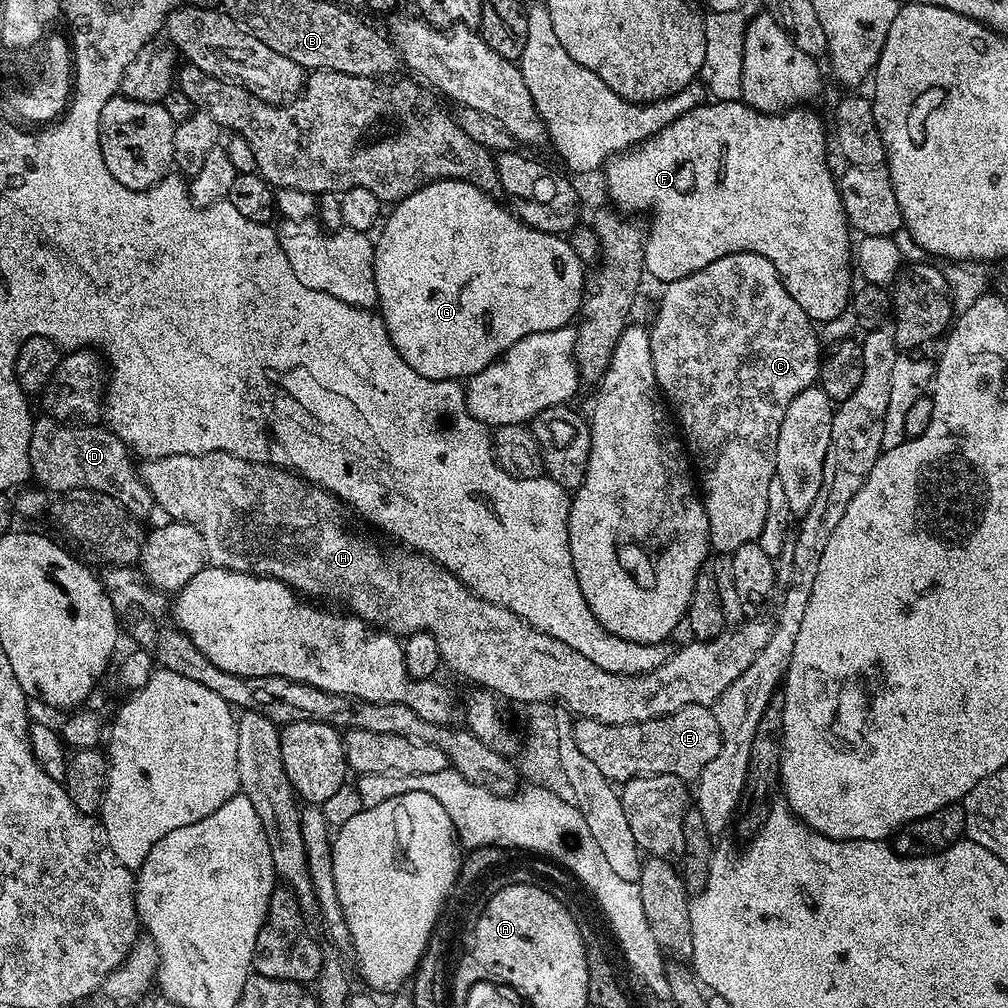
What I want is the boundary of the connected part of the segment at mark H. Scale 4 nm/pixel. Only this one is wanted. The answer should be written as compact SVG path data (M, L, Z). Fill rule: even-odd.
M209 450L206 454L174 454L157 460L144 460L139 465L139 470L140 477L143 478L150 490L155 507L159 511L161 508L168 515L165 517L182 524L194 526L194 530L198 530L198 534L202 534L204 555L211 567L245 572L251 576L271 576L273 580L281 580L289 588L303 594L305 597L316 598L312 596L321 596L324 600L333 600L334 603L341 604L341 606L336 606L347 610L351 615L359 616L360 619L367 620L369 624L385 632L391 632L400 638L408 637L411 632L434 634L434 638L438 642L441 661L447 667L449 664L458 675L465 676L468 680L473 680L471 682L473 685L489 692L495 692L497 697L503 698L505 701L507 701L506 699L518 700L522 704L530 704L529 706L544 706L548 704L547 700L557 700L554 701L557 705L567 708L568 711L580 718L594 719L600 723L608 724L644 723L650 719L672 715L678 710L689 708L691 704L715 705L716 699L722 694L722 690L726 690L726 686L730 686L730 682L734 682L734 678L738 678L738 674L742 674L742 670L746 670L746 666L750 666L750 662L754 662L754 658L758 658L758 654L762 654L762 650L766 647L766 642L770 642L773 625L769 621L767 624L766 621L760 620L761 618L748 618L739 626L733 627L731 630L725 630L721 636L713 640L693 639L691 641L692 644L678 649L677 652L673 651L668 659L652 672L645 672L639 676L619 676L616 672L607 672L598 666L594 666L594 662L590 662L590 658L586 658L578 650L566 646L562 641L547 636L545 632L539 632L538 629L533 628L527 620L524 620L518 614L497 604L486 602L480 596L475 596L450 570L446 570L440 563L424 555L423 552L415 550L380 552L379 546L371 544L366 537L359 536L356 532L348 532L347 526L344 525L345 505L332 493L324 488L319 488L317 484L309 484L303 476L287 468L276 468L273 464L255 464L250 462L248 458L238 458L234 454L226 454L222 450Z

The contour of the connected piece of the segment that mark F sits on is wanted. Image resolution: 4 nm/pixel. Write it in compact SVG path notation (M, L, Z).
M718 100L715 102L707 102L708 104L700 104L697 108L692 108L687 112L687 110L681 111L680 117L678 117L674 122L670 122L670 126L666 126L657 136L651 136L648 140L644 140L641 144L636 145L634 148L628 149L627 152L620 153L619 156L613 156L611 160L608 161L606 167L603 169L602 175L604 175L604 184L608 187L608 196L613 205L621 213L624 214L636 214L632 212L652 212L652 225L647 225L646 228L646 239L644 241L644 267L646 269L647 275L649 277L653 276L656 280L664 280L663 282L671 282L674 280L681 280L686 278L690 274L694 274L698 270L702 270L706 266L710 266L710 262L714 262L718 258L723 256L729 256L735 252L753 252L754 254L762 254L770 262L774 262L774 266L778 270L778 274L782 278L782 286L786 286L786 290L790 290L790 298L794 298L794 302L798 302L798 306L802 306L802 310L806 310L806 314L814 322L823 322L826 320L833 320L839 316L845 315L846 309L850 304L850 293L854 288L854 281L852 282L852 276L848 273L848 264L850 268L850 249L854 244L854 236L850 231L850 225L848 222L848 216L844 213L844 207L840 201L840 190L838 187L837 177L832 176L832 172L828 169L828 144L830 148L830 140L824 137L824 124L815 116L812 112L807 112L809 109L804 106L797 106L794 108L789 108L786 112L759 112L750 107L750 105L744 103L743 100Z

